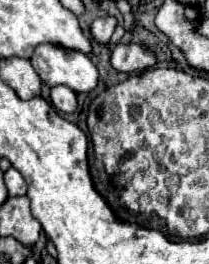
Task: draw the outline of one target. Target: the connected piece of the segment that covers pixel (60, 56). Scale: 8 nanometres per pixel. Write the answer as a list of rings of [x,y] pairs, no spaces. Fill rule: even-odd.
[[[51,42],[39,44],[35,48],[31,64],[45,84],[49,86],[63,84],[73,92],[89,92],[97,86],[99,80],[97,68],[87,54],[67,50]]]

